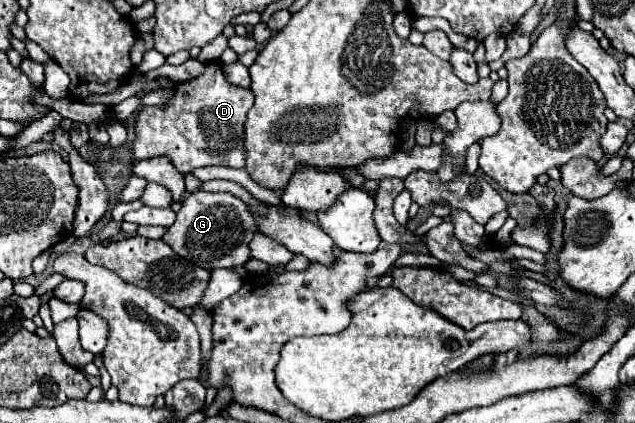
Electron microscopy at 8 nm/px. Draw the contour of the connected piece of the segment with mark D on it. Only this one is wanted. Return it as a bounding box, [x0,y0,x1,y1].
[133,63,253,175]

